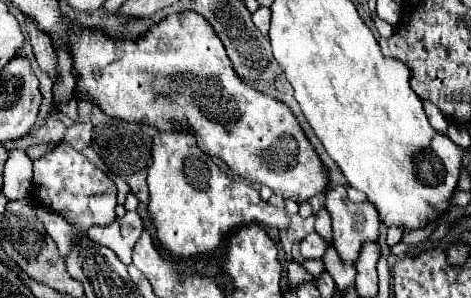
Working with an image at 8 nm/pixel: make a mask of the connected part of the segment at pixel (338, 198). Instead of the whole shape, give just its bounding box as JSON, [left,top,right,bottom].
[326,186,380,264]

